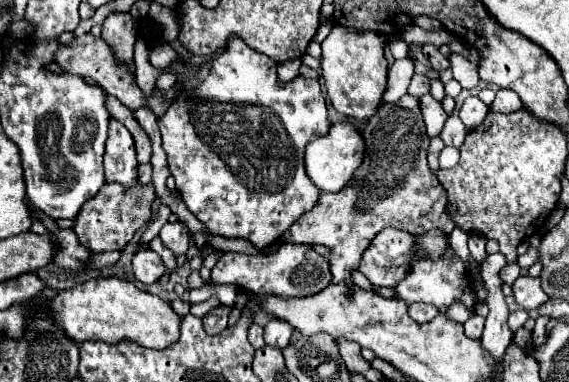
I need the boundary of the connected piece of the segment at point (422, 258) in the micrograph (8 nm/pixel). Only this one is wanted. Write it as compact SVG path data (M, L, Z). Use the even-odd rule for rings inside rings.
M447 249L439 261L431 261L431 259L427 259L427 255L423 251L417 251L411 271L395 287L395 291L397 291L395 299L403 299L403 301L407 301L407 305L411 305L411 303L433 303L439 311L445 311L447 307L453 305L453 301L461 301L469 309L475 307L475 293L469 287L465 263L459 257L455 257L451 249Z

